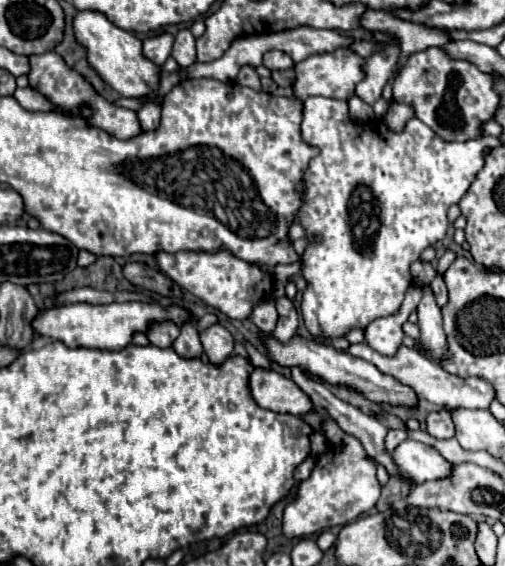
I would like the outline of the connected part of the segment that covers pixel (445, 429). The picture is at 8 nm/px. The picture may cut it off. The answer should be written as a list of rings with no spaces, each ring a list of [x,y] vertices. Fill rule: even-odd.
[[[432,410],[426,416],[426,432],[434,438],[452,438],[454,436],[454,424],[450,422],[448,410]]]

